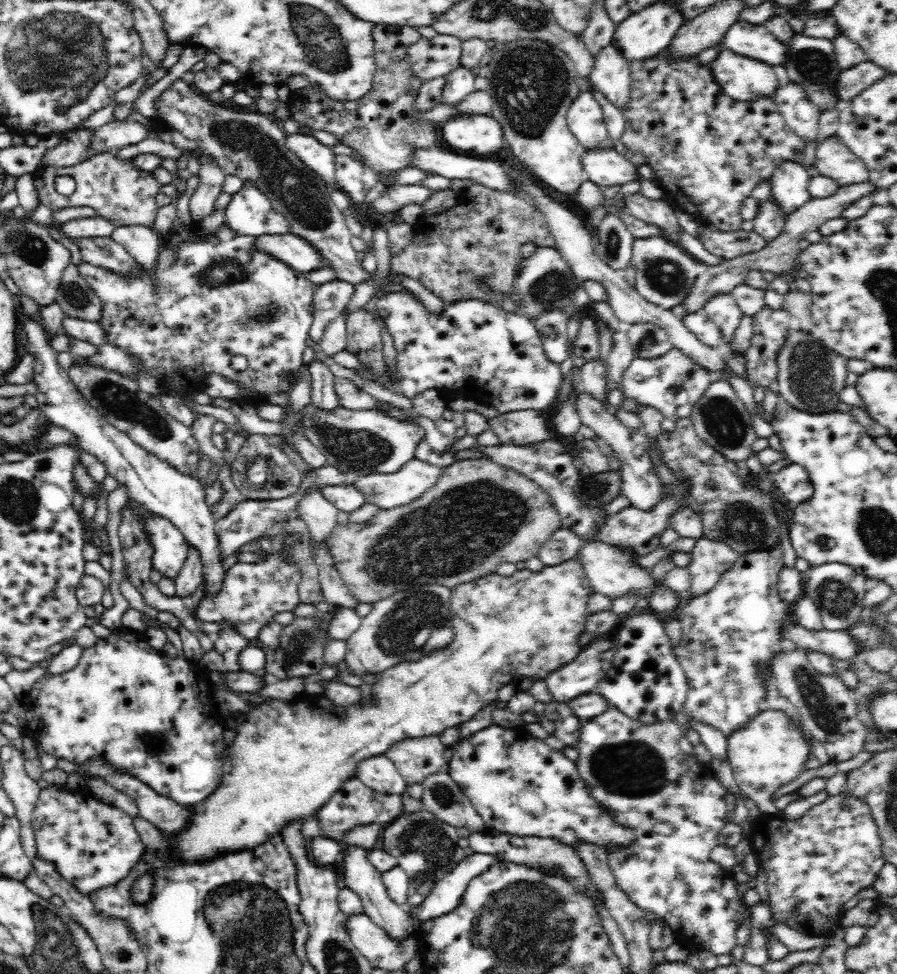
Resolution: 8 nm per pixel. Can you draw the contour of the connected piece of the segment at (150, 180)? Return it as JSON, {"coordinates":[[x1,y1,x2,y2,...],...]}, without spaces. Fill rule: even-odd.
{"coordinates":[[102,153,90,157,75,166,64,168,41,168,33,173,36,190,39,194,39,202,48,206,53,211,68,206,88,206,93,208,96,216,102,217,119,226,140,225,154,229,156,220,156,194,161,192,161,184,154,179,150,172,136,169,131,159,122,160,112,153],[58,176,71,176,75,180,75,190,72,194,65,196,56,191,54,180]]}

